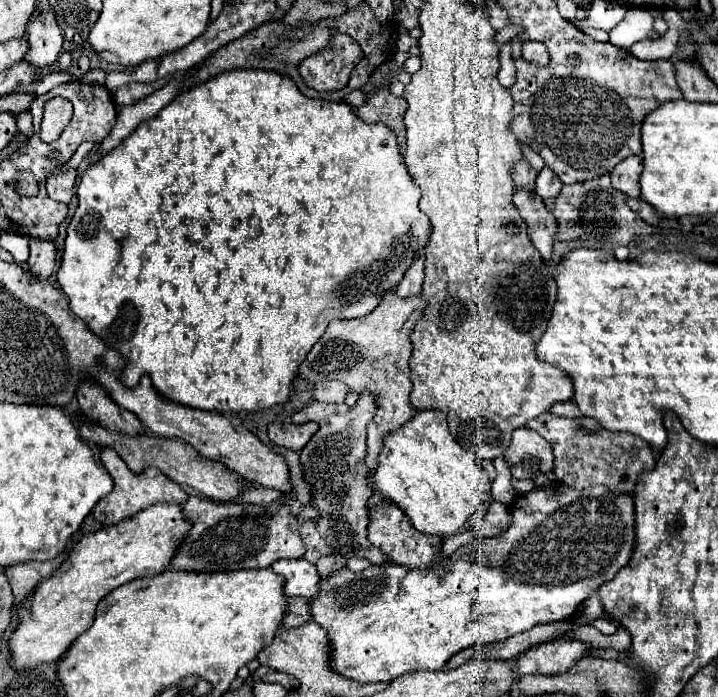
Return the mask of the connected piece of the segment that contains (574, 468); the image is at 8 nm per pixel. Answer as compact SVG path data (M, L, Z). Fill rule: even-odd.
M540 414L538 418L528 422L528 428L536 430L540 436L544 436L552 448L554 448L554 474L558 482L574 486L574 488L586 488L592 484L608 486L616 492L634 492L638 472L648 470L654 466L656 458L648 442L632 436L632 434L614 434L608 432L596 422L594 418L562 418L556 414Z

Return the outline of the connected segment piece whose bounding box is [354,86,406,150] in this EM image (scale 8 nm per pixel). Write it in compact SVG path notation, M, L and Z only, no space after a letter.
M386 86L376 88L372 94L368 94L364 106L354 110L354 114L368 124L376 124L376 122L386 124L396 134L400 150L406 146L406 136L404 136L406 132L402 122L404 112L406 112L406 100L394 96Z

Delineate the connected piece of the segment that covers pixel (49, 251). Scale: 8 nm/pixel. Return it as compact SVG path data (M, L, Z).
M30 240L30 242L34 242L34 250L30 252L28 258L28 272L38 280L46 280L56 264L56 244L38 242L38 240Z

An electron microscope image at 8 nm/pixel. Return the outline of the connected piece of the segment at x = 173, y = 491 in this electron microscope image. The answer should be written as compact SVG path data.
M104 448L102 450L102 464L106 466L106 470L110 472L112 480L114 480L114 490L104 496L92 510L94 518L102 524L102 526L110 526L116 524L118 520L124 520L128 516L138 514L140 510L148 508L150 504L158 504L158 502L174 502L174 504L184 504L188 500L188 494L170 478L166 478L158 468L148 466L142 472L134 472L126 466L126 462L112 450L112 448Z

